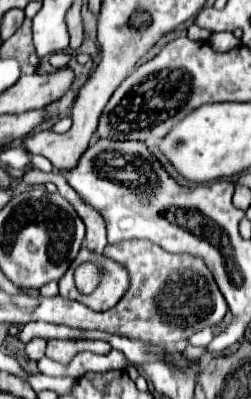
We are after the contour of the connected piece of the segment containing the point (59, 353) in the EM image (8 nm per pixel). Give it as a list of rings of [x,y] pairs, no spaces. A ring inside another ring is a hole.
[[[48,340],[46,356],[66,366],[80,352],[108,354],[110,350],[112,350],[112,346],[106,344],[106,342],[92,342],[92,340]]]

